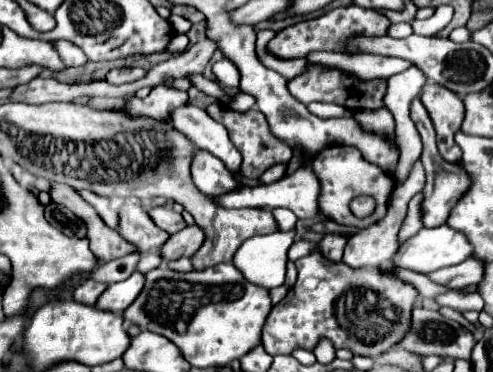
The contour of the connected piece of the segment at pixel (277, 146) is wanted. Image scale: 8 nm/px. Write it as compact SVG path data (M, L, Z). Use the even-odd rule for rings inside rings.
M213 103L207 107L207 113L226 127L230 140L243 157L239 173L244 177L258 179L267 167L279 163L281 159L291 159L291 147L271 133L269 123L261 111L249 109L245 113L239 113L239 111L231 111L227 107L221 107L221 103Z

